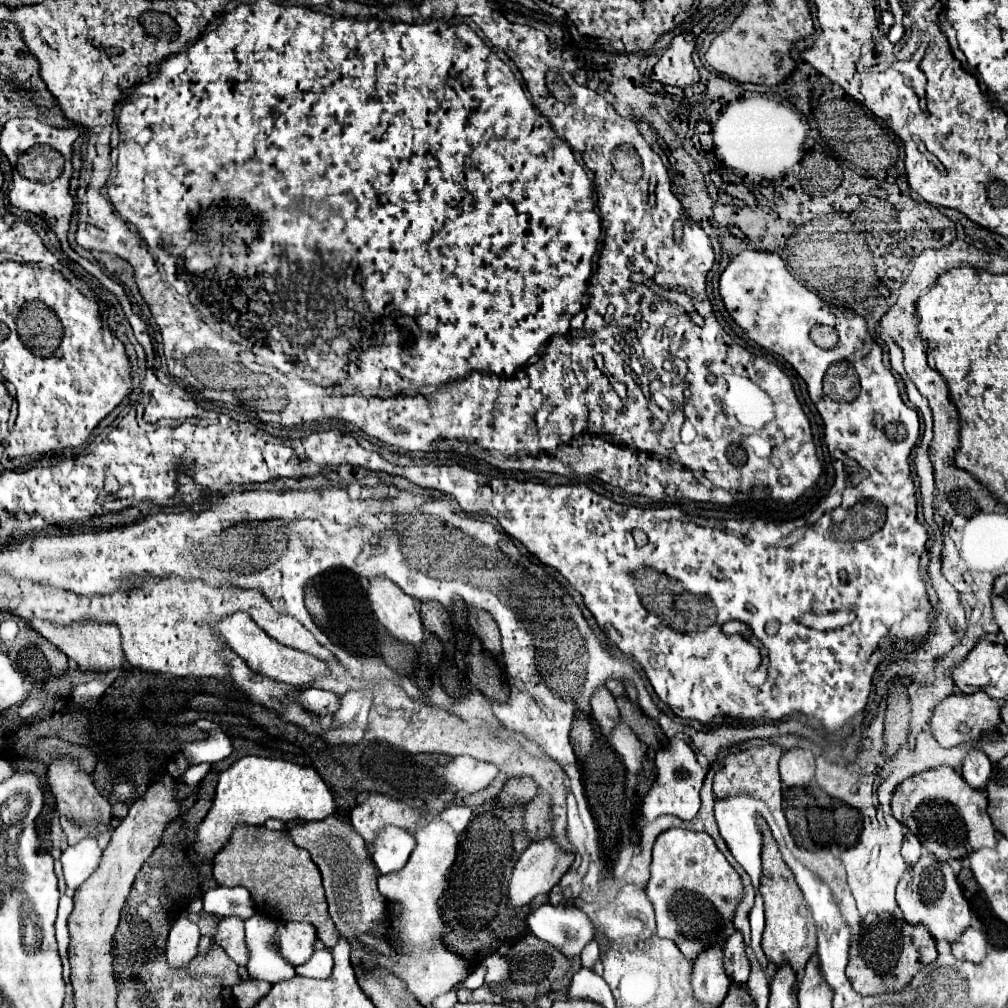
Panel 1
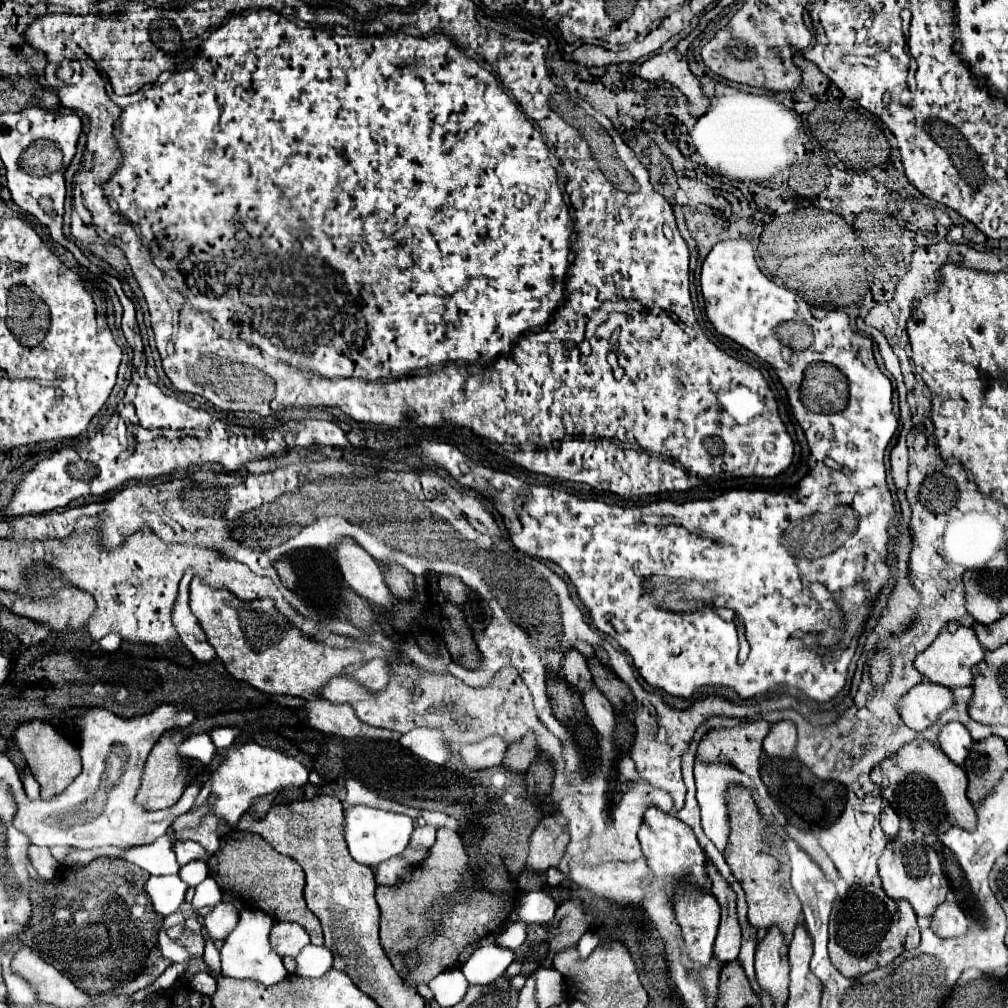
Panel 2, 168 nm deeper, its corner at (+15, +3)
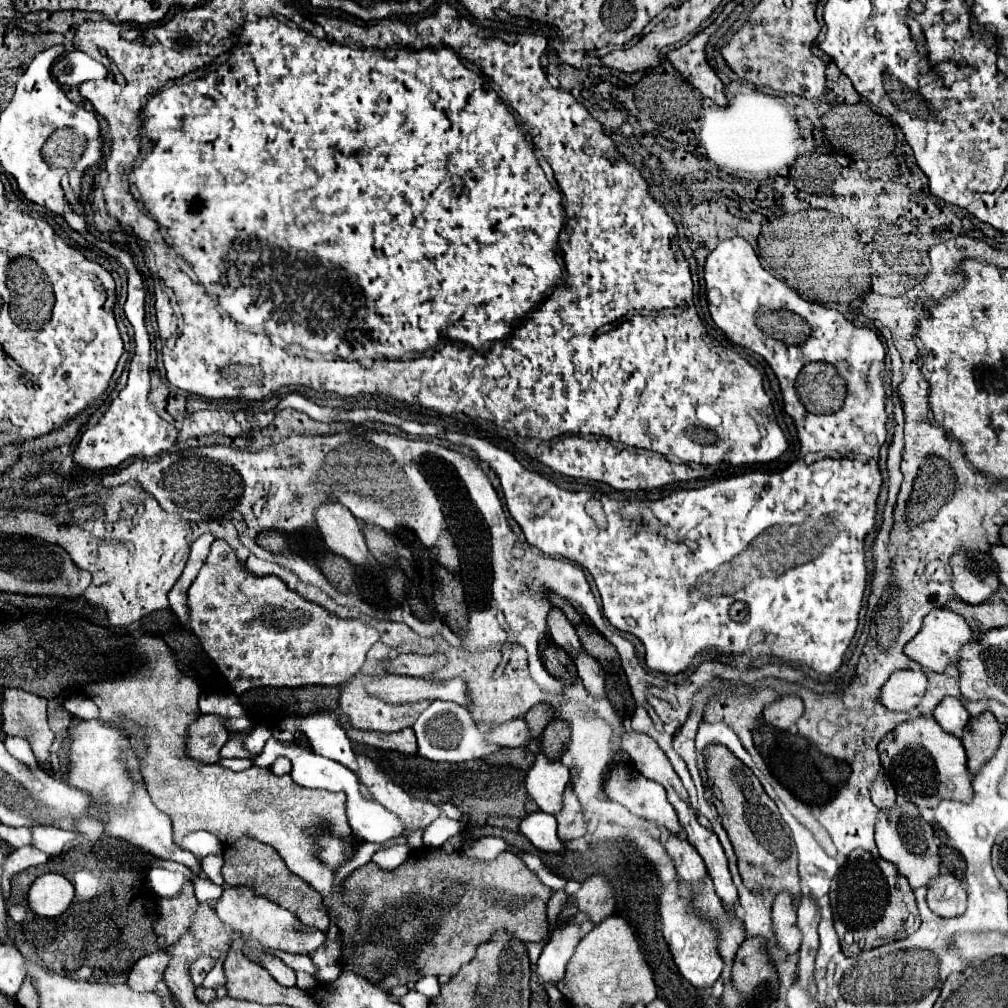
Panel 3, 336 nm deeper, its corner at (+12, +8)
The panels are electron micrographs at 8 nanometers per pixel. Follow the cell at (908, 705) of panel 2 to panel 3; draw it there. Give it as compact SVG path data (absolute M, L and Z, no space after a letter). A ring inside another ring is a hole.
M898 670L890 676L880 692L880 702L896 712L910 712L916 708L928 688L928 678L924 672Z

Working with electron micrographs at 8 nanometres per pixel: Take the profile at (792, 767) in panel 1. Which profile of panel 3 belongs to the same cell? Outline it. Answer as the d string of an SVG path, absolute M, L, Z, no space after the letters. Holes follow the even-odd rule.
M784 696L764 708L764 720L766 724L772 724L774 728L786 732L800 720L802 712L804 712L804 704L800 698Z

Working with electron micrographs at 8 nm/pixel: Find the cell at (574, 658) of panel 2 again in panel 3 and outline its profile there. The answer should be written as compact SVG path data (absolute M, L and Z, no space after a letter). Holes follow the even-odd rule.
M554 608L548 614L548 630L550 630L550 636L554 638L556 646L560 646L564 652L568 652L572 658L576 658L576 652L582 650L582 644L576 634L576 628L566 620L562 610Z

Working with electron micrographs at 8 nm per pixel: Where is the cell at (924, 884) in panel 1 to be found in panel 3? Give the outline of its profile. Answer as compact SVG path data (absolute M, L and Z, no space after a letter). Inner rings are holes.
M904 802L902 806L896 804L892 810L880 810L876 824L876 846L880 856L890 864L896 864L900 876L904 876L914 890L928 886L940 874L940 856L934 832L912 802Z

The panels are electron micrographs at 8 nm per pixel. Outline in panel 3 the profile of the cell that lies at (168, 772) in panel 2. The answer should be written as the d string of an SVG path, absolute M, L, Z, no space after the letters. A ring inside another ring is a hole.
M200 716L186 732L188 758L196 762L216 764L220 760L220 748L226 744L228 732L222 726L222 716Z

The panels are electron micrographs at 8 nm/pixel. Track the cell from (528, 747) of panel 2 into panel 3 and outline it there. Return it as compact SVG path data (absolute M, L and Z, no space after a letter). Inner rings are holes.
M538 704L538 706L532 708L532 712L528 712L528 716L524 716L524 720L526 720L528 728L530 728L530 738L534 740L534 738L538 738L538 736L544 732L544 728L554 720L554 710L552 710L550 706Z

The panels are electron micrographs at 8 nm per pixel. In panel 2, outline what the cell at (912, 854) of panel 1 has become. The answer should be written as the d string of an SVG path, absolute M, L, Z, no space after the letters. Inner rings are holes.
M883 801L881 827L883 827L883 831L887 833L889 839L893 839L893 837L897 835L897 831L899 831L899 817L897 817L897 813L893 811L893 807L891 807L887 801Z

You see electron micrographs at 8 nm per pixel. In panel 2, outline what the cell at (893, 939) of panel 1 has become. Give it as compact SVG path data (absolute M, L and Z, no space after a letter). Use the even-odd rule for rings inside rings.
M855 885L845 897L837 897L829 919L829 957L845 977L857 977L889 965L905 949L919 945L917 915L909 901L893 901L883 887Z

